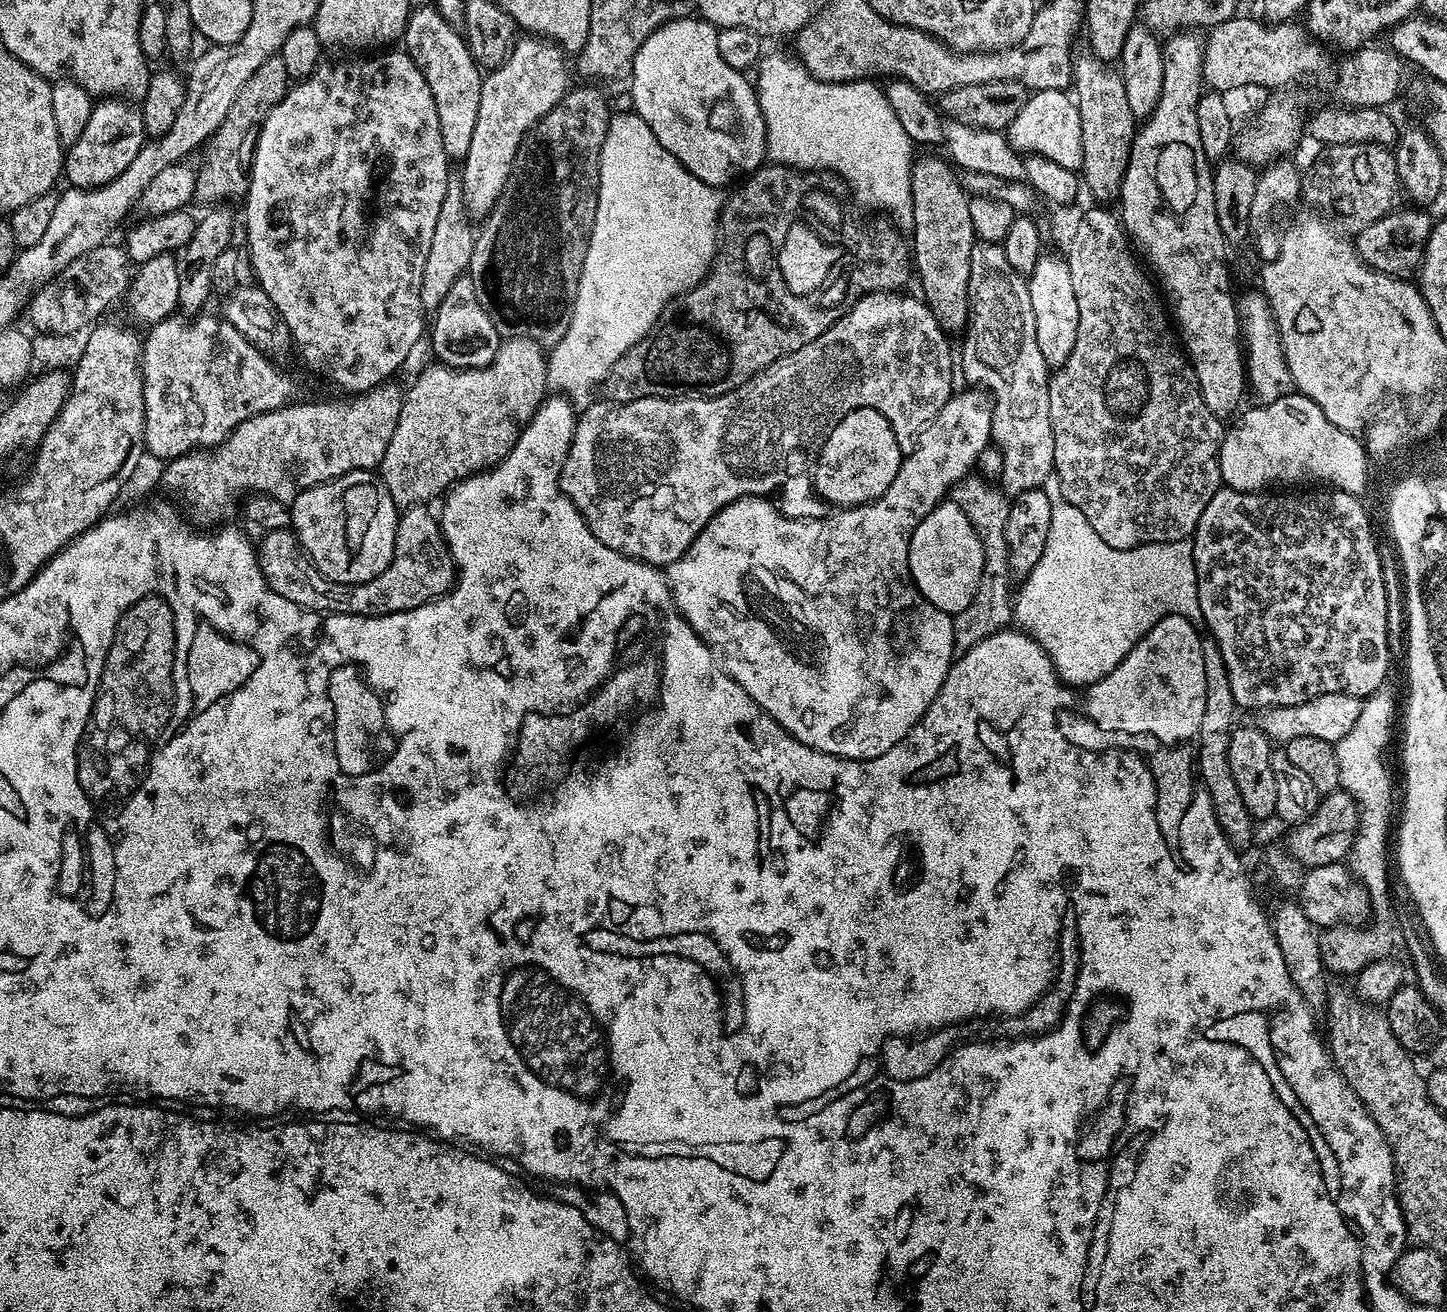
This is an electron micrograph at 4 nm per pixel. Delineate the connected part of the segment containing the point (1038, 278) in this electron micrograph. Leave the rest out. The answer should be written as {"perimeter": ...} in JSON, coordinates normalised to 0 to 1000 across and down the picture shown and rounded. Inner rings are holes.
{"perimeter":[[[719,194],[710,214],[717,267],[720,267],[720,273],[723,273],[725,281],[729,282],[735,278],[737,273],[739,273],[742,258],[745,258],[745,230],[742,228],[742,217],[739,215],[737,197]]]}

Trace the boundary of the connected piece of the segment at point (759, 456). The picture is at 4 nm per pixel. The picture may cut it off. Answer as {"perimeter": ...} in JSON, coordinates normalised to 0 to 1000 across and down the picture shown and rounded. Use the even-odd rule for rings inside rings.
{"perimeter":[[[603,223],[601,226],[597,226],[583,239],[583,242],[578,247],[574,248],[565,258],[563,258],[563,261],[554,264],[554,267],[549,270],[542,271],[538,277],[529,280],[527,284],[525,284],[523,287],[518,288],[507,299],[491,303],[487,303],[483,300],[469,303],[450,302],[441,303],[438,306],[432,308],[408,309],[404,314],[400,315],[398,330],[393,340],[393,348],[390,349],[387,359],[388,373],[391,377],[391,380],[394,380],[394,383],[397,383],[399,393],[406,399],[413,413],[422,416],[422,419],[428,421],[430,424],[442,427],[443,430],[461,431],[465,430],[469,425],[471,425],[473,420],[478,415],[480,410],[482,410],[482,407],[489,400],[491,395],[493,395],[493,392],[498,390],[502,385],[507,384],[508,381],[511,381],[513,378],[530,379],[538,373],[543,367],[544,359],[556,351],[558,347],[561,348],[563,343],[567,342],[574,329],[592,311],[603,311],[608,313],[617,326],[621,338],[623,340],[630,339],[635,333],[636,329],[648,316],[651,309],[654,309],[654,306],[659,301],[659,295],[658,296],[659,265],[655,263],[656,257],[650,251],[650,247],[638,228],[633,226],[632,229],[630,226],[622,225],[625,224]]]}

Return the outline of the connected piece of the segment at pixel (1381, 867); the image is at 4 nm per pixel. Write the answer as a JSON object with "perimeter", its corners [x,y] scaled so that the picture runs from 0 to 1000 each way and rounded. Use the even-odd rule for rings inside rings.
{"perimeter":[[[959,526],[950,527],[941,536],[940,546],[936,550],[936,556],[930,559],[922,569],[926,588],[926,601],[937,609],[940,616],[940,633],[933,650],[933,661],[937,670],[942,674],[948,685],[950,701],[954,707],[961,704],[963,697],[962,687],[960,684],[961,643],[959,646],[959,615],[962,613],[962,595],[956,583],[956,569],[962,558],[962,530]]]}

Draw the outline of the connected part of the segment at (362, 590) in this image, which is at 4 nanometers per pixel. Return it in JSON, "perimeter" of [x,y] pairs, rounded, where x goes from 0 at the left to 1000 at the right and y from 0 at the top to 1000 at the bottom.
{"perimeter":[[[285,386],[279,388],[278,393],[274,398],[274,412],[272,413],[272,425],[270,431],[261,441],[258,441],[252,445],[234,445],[228,444],[216,430],[216,426],[210,421],[210,417],[204,405],[201,404],[182,406],[182,412],[178,415],[178,426],[180,434],[186,447],[195,456],[203,459],[207,463],[212,463],[214,466],[219,468],[232,468],[234,470],[269,470],[273,466],[286,465],[289,462],[302,457],[308,451],[312,449],[314,444],[314,431],[312,423],[310,421],[310,416],[307,414],[307,406],[301,393],[296,391],[293,386]]]}

